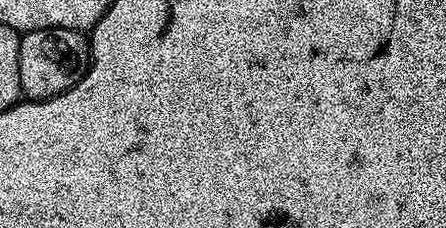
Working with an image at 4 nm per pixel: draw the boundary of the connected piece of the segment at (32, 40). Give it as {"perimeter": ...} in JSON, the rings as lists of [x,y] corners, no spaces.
{"perimeter":[[[35,29],[20,38],[18,71],[22,74],[22,91],[30,101],[45,101],[62,95],[84,77],[90,64],[90,41],[78,29]]]}

